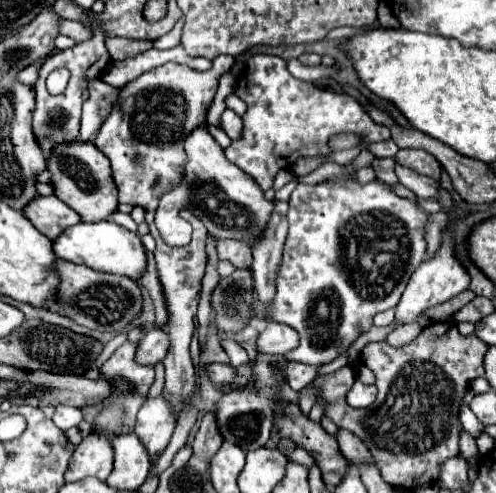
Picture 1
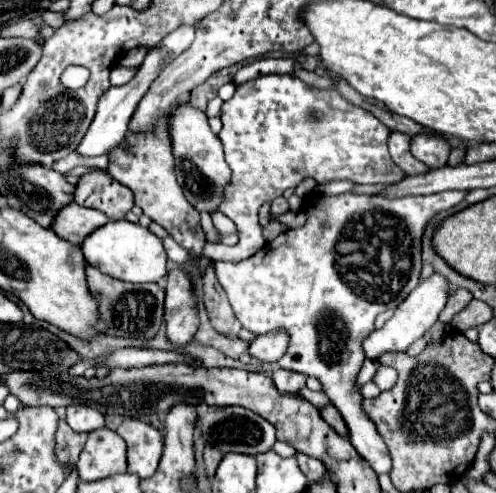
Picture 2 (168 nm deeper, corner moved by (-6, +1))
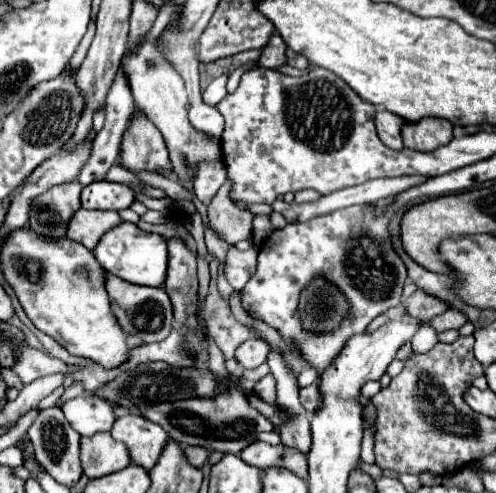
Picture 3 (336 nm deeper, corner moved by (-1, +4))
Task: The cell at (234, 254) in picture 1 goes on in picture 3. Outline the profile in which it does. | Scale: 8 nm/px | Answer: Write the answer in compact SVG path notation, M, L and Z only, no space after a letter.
M226 179L209 203L209 223L229 245L235 245L251 237L253 215L231 203L230 191L231 182Z

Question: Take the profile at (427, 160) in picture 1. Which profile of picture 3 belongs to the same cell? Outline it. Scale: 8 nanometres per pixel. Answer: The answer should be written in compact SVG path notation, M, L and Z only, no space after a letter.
M423 119L417 123L405 121L401 129L403 145L413 151L433 151L453 139L453 125L443 119Z

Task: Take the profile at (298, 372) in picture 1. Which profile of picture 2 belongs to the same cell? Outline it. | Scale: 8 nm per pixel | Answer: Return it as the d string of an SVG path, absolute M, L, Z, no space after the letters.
M282 368L272 374L272 380L280 392L294 392L296 394L306 386L306 376L300 376L296 372L288 372Z

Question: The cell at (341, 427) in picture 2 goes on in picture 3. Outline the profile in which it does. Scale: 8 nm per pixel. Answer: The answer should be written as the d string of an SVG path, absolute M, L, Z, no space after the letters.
M309 385L309 387L303 387L301 389L301 405L305 407L305 411L311 415L315 409L321 407L321 397L319 397L319 391L317 391L317 385Z

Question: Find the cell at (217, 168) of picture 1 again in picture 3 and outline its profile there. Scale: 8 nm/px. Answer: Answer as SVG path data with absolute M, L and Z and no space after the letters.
M171 5L161 9L161 13L155 19L155 25L151 27L151 33L147 33L143 41L139 41L135 51L123 55L121 67L123 67L123 75L127 77L127 83L131 85L131 95L135 99L137 111L145 113L145 117L151 119L163 135L175 175L183 181L191 181L195 175L195 165L205 159L219 159L221 147L219 147L219 141L211 141L201 131L191 127L187 119L187 91L185 91L183 79L179 77L175 67L163 57L159 37L163 27L171 19L171 13L173 13Z

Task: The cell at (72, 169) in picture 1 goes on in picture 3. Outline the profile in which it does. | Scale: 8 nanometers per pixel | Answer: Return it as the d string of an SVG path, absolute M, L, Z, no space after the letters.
M97 181L83 189L81 205L83 209L99 209L99 211L121 211L131 207L135 201L135 191L121 183Z

